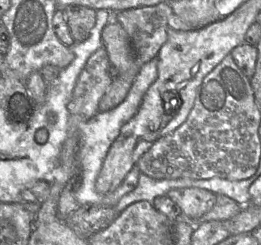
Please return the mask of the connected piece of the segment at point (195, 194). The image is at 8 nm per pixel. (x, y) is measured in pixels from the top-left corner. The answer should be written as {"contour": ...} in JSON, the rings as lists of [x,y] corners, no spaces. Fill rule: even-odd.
{"contour":[[[200,188],[172,189],[167,196],[181,208],[184,217],[192,221],[198,221],[216,201],[216,194]]]}

